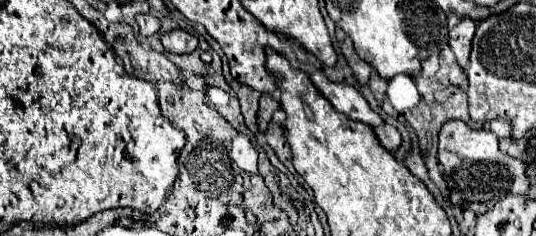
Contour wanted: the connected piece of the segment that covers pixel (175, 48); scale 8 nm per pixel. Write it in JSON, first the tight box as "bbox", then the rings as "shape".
{"bbox":[161,29,197,53],"shape":[[[173,29],[161,37],[165,51],[169,53],[193,53],[197,49],[197,39],[183,29]]]}

